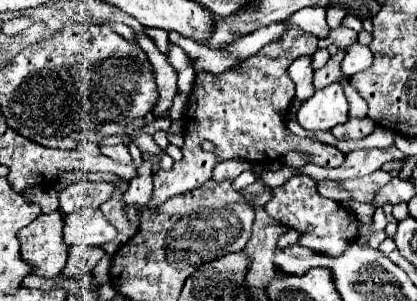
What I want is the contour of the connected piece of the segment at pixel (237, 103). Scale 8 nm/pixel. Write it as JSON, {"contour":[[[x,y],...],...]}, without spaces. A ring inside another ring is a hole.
{"contour":[[[289,27],[279,39],[267,43],[257,55],[239,61],[237,65],[233,65],[233,69],[217,75],[199,71],[195,75],[195,85],[185,109],[183,159],[173,163],[169,171],[159,169],[157,173],[153,173],[153,197],[145,207],[153,207],[169,197],[201,187],[213,177],[213,167],[227,159],[271,163],[285,157],[289,151],[305,151],[315,165],[339,167],[343,163],[343,153],[339,149],[321,141],[299,139],[285,125],[287,109],[295,97],[295,83],[291,81],[287,69],[295,59],[313,55],[317,41],[319,39],[315,35],[305,33],[299,27]],[[203,141],[211,141],[215,145],[215,151],[201,151]]]}

